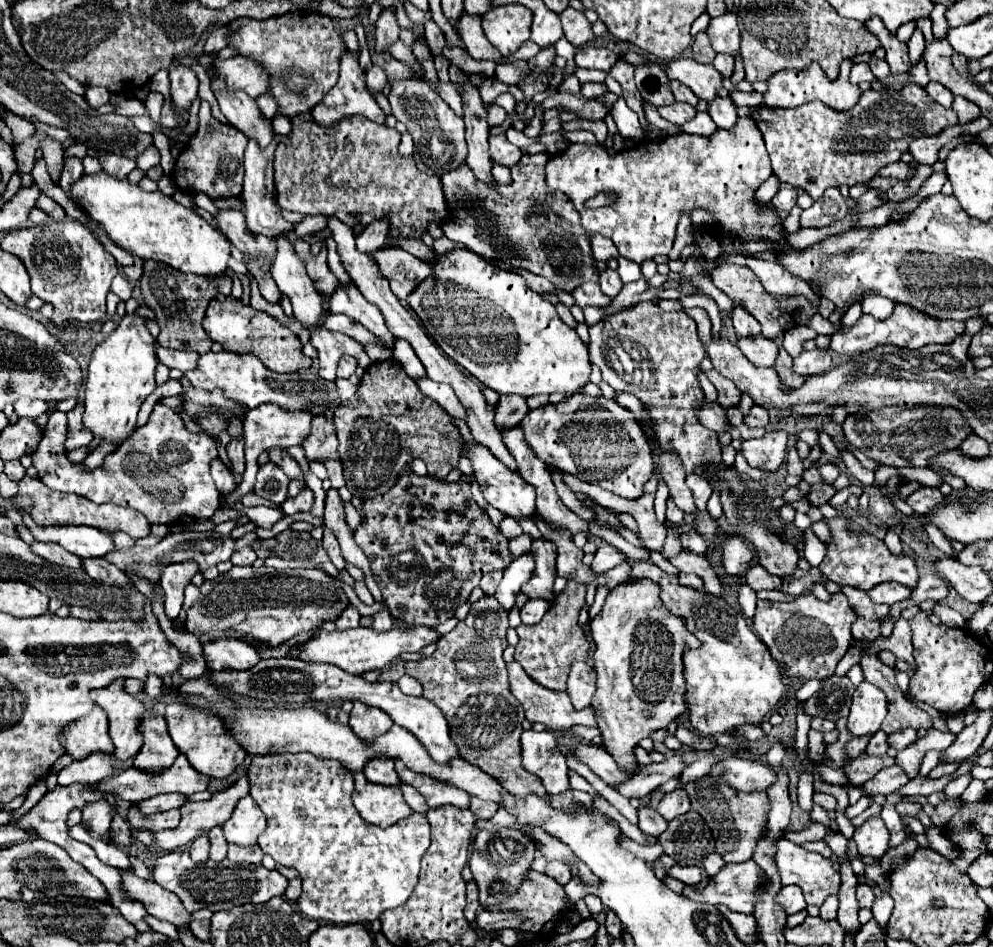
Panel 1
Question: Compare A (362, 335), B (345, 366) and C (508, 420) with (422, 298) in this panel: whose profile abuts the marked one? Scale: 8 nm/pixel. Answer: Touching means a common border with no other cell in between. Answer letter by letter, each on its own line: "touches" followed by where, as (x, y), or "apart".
A: apart
B: apart
C: touches (514, 394)

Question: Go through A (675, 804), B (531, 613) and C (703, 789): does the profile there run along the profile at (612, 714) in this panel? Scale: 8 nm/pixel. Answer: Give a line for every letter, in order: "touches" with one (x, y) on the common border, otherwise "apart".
A: apart
B: apart
C: apart

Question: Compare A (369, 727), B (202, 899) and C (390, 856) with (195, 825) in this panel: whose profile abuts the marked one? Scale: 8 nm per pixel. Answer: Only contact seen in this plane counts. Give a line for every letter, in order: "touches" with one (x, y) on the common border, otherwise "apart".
A: apart
B: touches (171, 850)
C: touches (249, 783)

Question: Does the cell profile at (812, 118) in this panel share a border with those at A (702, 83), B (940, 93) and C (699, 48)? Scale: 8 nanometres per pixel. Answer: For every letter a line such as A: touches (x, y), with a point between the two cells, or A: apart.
A: apart
B: touches (936, 100)
C: apart

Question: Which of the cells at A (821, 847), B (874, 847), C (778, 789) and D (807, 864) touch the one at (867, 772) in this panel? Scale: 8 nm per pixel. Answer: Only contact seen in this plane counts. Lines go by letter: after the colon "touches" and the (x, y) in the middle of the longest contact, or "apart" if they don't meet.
A: apart
B: apart
C: apart
D: apart

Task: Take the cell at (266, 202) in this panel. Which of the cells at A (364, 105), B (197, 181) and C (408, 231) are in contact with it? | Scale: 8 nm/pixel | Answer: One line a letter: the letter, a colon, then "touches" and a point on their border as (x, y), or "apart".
A: apart
B: touches (243, 167)
C: touches (273, 166)

